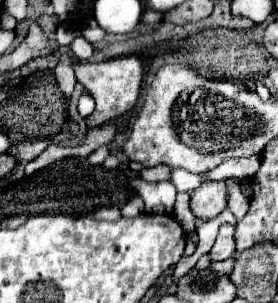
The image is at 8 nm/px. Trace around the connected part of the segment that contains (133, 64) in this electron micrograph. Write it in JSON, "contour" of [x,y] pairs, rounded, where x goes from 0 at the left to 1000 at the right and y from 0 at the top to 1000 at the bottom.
{"contour":[[[457,182],[457,188],[414,188],[414,195],[385,195],[385,201],[356,201],[356,208],[284,208],[263,201],[263,228],[270,228],[270,254],[277,267],[327,307],[327,320],[342,327],[342,366],[306,393],[313,419],[356,419],[378,413],[435,380],[450,380],[457,366],[478,360],[507,281],[522,221],[514,201],[493,182]]]}

